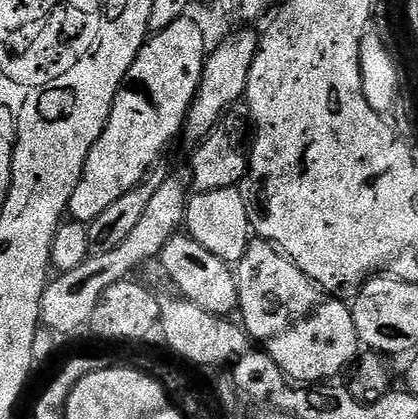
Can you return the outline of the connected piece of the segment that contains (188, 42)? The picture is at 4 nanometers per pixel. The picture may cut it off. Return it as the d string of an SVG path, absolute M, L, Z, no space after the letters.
M181 17L173 20L173 24L169 24L169 28L164 30L156 30L144 42L141 52L137 56L137 60L133 60L133 64L129 68L129 72L123 81L123 87L117 92L115 103L111 106L111 115L105 124L105 132L101 132L101 136L97 140L97 144L93 144L93 148L89 152L89 156L85 160L85 168L81 172L81 180L77 180L77 188L73 188L73 196L71 197L71 204L69 207L69 214L74 221L82 222L84 224L91 222L97 216L101 216L101 212L105 212L105 208L109 208L109 204L114 204L116 200L121 200L121 196L125 196L125 192L129 192L129 188L133 188L140 180L151 171L152 166L160 161L159 158L163 154L163 149L174 140L175 137L180 137L181 131L184 129L187 121L187 110L191 106L191 102L195 99L195 93L199 87L199 81L203 75L203 65L207 62L207 55L209 49L205 44L205 39L201 36L201 30L193 22L193 20Z

